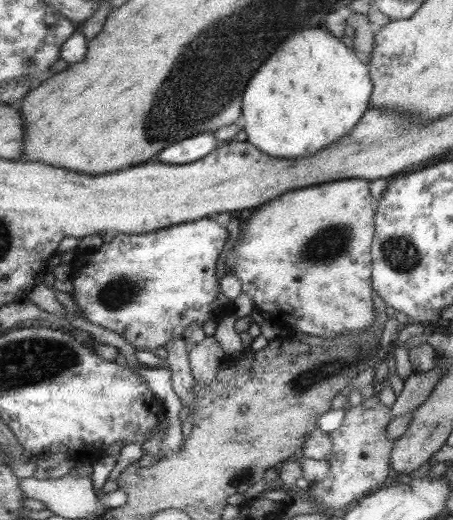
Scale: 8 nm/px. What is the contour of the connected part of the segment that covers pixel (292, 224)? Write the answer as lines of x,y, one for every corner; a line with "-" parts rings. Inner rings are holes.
364,178
340,179
338,181
325,182
316,186
294,189
282,193
279,197
266,201
263,205
249,210
243,214
244,229
239,232
238,238
228,255
224,258
225,270
232,270
234,276
238,276
241,284
241,292
252,298
253,308
268,314
270,322
282,330
296,330
300,334
318,336
318,338
334,338
338,334
358,334
364,326
373,322
374,310
372,310
372,288
370,288
370,242
374,240
374,226
372,226
372,198
368,194
370,181

